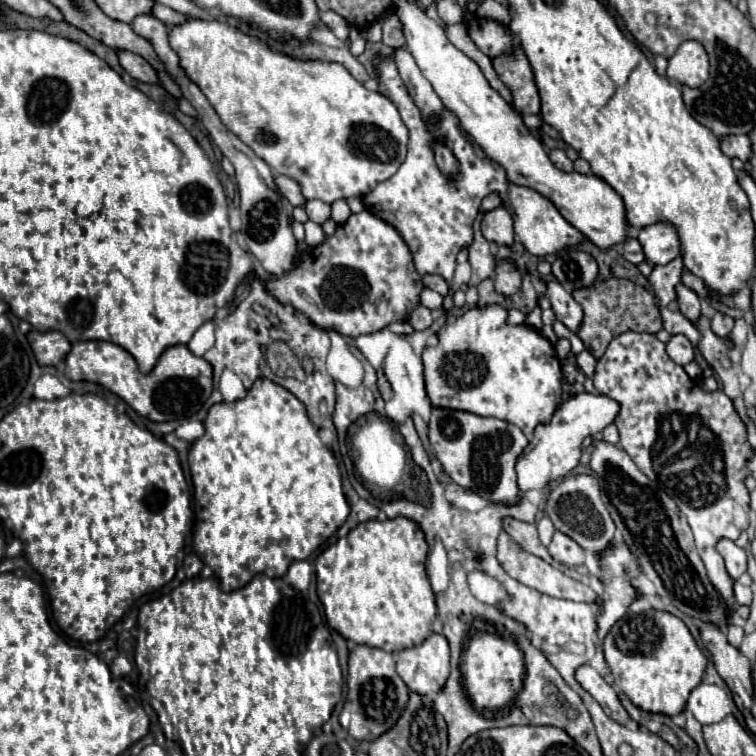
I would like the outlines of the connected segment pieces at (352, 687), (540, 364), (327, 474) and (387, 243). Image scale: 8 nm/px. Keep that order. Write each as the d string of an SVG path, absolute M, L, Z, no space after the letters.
M356 645L349 652L346 677L347 690L344 699L346 702L339 715L339 722L354 739L372 741L398 721L398 717L406 707L410 691L396 673L396 661L392 653L386 653L382 649L372 649L366 645Z
M486 305L486 307L474 307L470 311L466 311L464 315L460 315L454 323L448 323L446 329L442 329L438 333L438 345L434 347L426 347L422 351L422 361L424 361L424 381L426 381L426 393L430 395L430 403L432 407L446 407L446 409L458 409L458 411L470 411L474 415L482 415L482 417L496 417L496 419L504 419L508 423L514 423L516 427L520 427L524 431L524 435L528 439L532 439L534 429L542 423L550 423L554 411L556 411L556 403L558 397L562 397L562 367L560 361L556 357L556 351L552 347L552 343L540 335L536 329L528 327L528 325L508 325L508 311L500 305Z
M256 379L244 399L212 405L204 427L204 437L192 443L188 455L196 511L194 549L220 577L222 591L244 587L258 573L284 577L292 561L308 559L346 521L350 505L342 491L336 459L320 441L304 403L284 387L270 379Z
M366 209L350 215L346 223L338 225L332 237L326 237L320 247L304 255L304 261L286 277L268 281L266 287L278 301L290 303L312 323L350 337L380 331L392 321L402 321L418 305L420 291L424 289L422 277L414 269L410 249L400 233Z

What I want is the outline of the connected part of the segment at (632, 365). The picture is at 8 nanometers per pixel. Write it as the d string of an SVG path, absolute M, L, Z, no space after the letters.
M626 331L612 339L606 353L598 359L594 373L594 387L598 393L608 395L620 403L616 427L620 431L620 447L634 459L638 469L666 491L678 509L686 515L688 525L696 539L696 549L706 565L712 585L726 601L734 599L732 579L726 573L722 555L718 555L718 539L740 537L750 525L750 491L746 489L746 477L750 477L750 443L744 421L738 417L732 399L722 391L704 391L696 381L688 377L684 367L676 365L666 355L666 345L652 333Z

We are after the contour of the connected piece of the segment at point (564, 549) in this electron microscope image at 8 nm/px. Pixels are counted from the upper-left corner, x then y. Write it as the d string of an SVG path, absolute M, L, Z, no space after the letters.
M560 531L554 533L554 539L548 545L548 551L556 561L560 561L568 567L584 565L584 559L586 559L586 553L582 551L582 547L578 547L578 543L574 543L574 539L570 539L568 535L564 535Z

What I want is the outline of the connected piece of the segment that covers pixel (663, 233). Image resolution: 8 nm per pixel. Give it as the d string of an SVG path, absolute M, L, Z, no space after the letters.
M654 223L642 227L638 233L638 241L646 253L646 261L654 265L666 265L680 255L680 237L678 229L672 223Z

